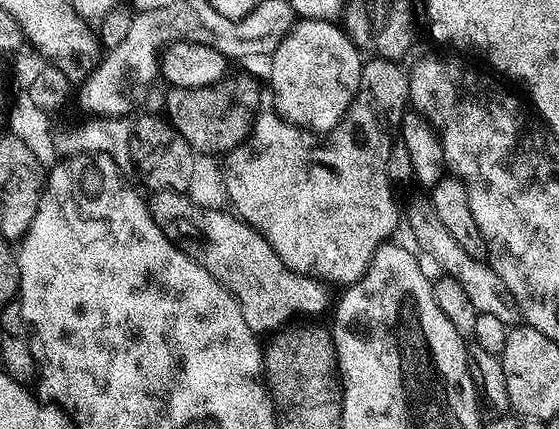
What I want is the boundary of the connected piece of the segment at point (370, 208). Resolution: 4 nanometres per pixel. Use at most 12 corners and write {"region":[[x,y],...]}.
{"region":[[371,57],[325,137],[260,110],[234,214],[300,277],[356,283],[401,223],[407,74]]}

